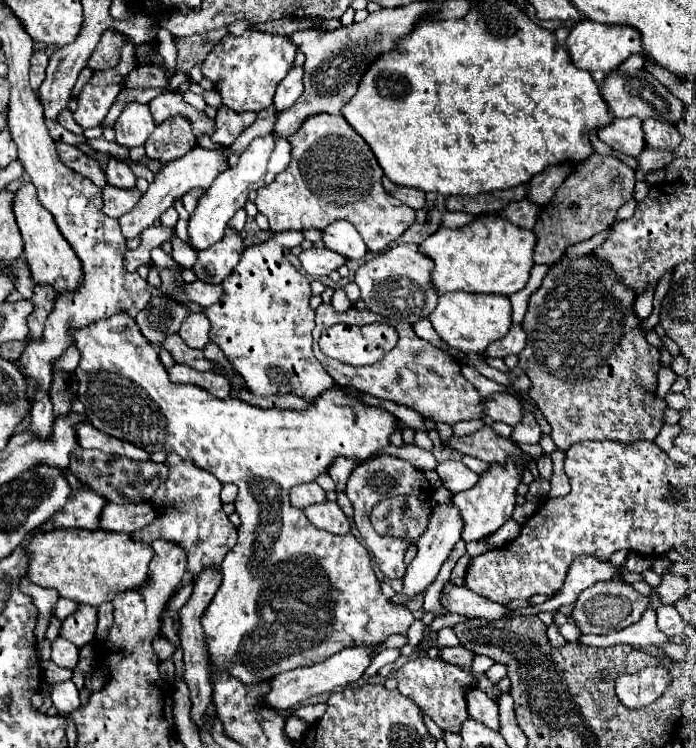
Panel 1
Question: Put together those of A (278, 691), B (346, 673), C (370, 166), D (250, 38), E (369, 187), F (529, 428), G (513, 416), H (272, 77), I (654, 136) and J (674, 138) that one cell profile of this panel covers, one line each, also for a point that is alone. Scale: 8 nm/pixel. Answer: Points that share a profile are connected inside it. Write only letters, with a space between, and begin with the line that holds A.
A B
C E
D H
F
G
I J

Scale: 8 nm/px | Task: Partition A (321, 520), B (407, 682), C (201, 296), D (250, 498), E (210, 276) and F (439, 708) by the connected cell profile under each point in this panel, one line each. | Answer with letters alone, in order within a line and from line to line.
A
B F
C
D
E

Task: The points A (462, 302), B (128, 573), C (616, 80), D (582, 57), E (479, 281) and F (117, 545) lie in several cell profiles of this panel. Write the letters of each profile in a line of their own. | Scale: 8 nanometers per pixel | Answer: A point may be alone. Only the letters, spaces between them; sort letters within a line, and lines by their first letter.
A
B F
C
D
E

